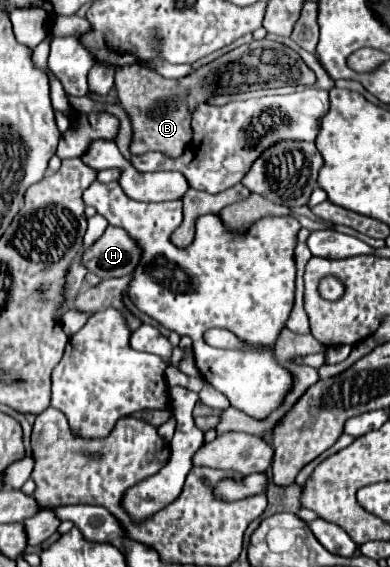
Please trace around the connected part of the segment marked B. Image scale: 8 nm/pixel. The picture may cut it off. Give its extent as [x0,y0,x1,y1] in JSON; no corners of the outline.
[115,40,315,158]

